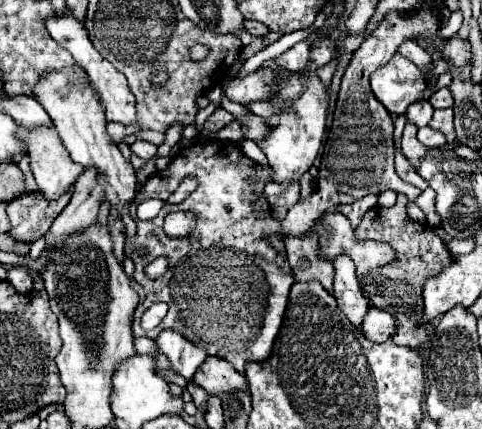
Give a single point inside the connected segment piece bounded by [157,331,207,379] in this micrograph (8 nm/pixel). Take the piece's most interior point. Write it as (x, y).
(184, 358)

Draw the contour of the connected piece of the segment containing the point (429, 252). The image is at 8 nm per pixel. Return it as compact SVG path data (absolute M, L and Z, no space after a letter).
M401 195L391 209L375 207L375 209L367 211L363 215L361 225L355 229L355 235L357 235L359 241L365 241L365 239L385 241L397 251L397 261L393 265L375 269L365 277L363 293L369 299L371 305L381 305L385 311L389 311L395 317L397 329L395 329L395 335L391 339L397 345L405 345L405 347L411 347L419 353L425 353L427 343L431 341L433 325L421 323L421 317L423 317L423 283L429 277L441 273L445 267L449 267L453 259L451 259L445 243L435 235L435 231L429 225L415 223L407 217L405 205L407 205L407 197Z

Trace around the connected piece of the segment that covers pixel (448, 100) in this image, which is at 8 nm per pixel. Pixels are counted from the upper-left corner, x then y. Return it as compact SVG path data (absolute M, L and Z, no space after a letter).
M444 87L436 91L431 98L429 103L434 109L445 109L453 107L454 100L448 87Z

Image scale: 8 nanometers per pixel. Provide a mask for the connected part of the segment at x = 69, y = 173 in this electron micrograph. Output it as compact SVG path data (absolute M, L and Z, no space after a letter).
M21 129L21 139L27 141L27 157L31 159L31 171L35 175L35 181L39 185L39 191L45 195L45 199L49 201L55 201L59 199L63 193L67 193L73 183L79 179L83 167L79 167L77 163L73 163L69 159L69 153L67 149L63 147L59 135L55 129L35 129L35 131L29 131L29 129Z

